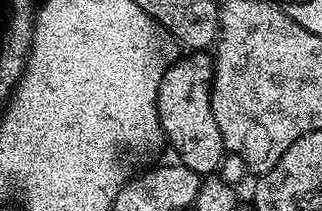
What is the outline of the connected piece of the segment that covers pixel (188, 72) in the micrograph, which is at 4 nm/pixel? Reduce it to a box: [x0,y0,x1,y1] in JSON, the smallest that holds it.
[157,50,225,178]

